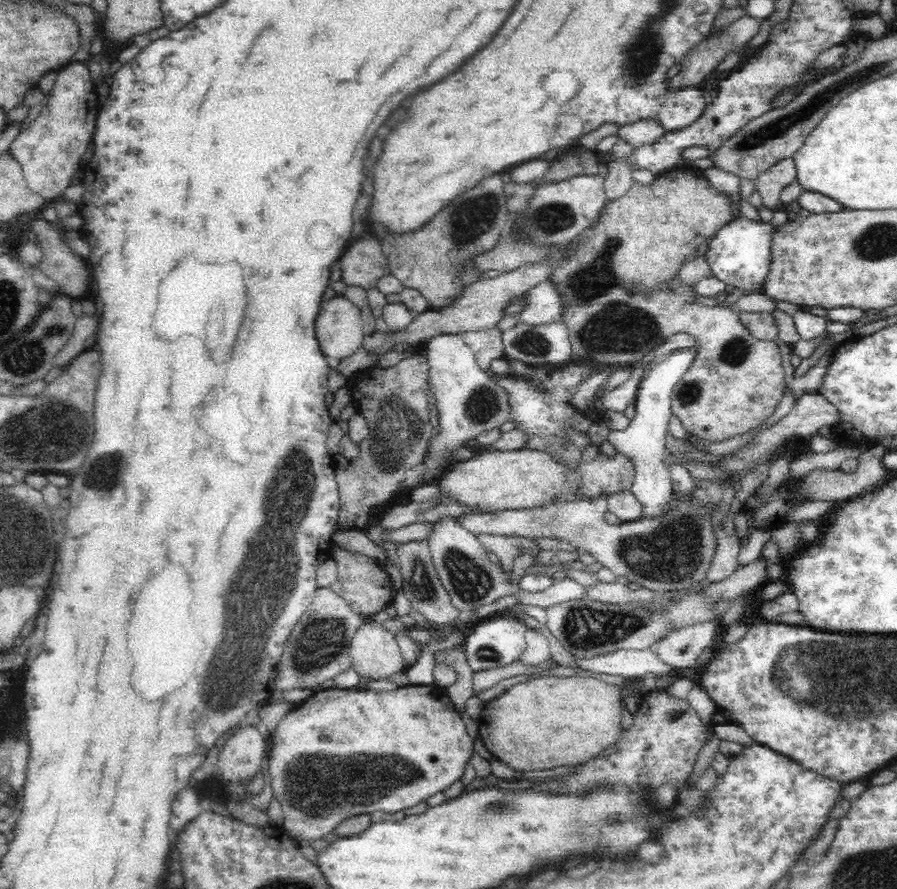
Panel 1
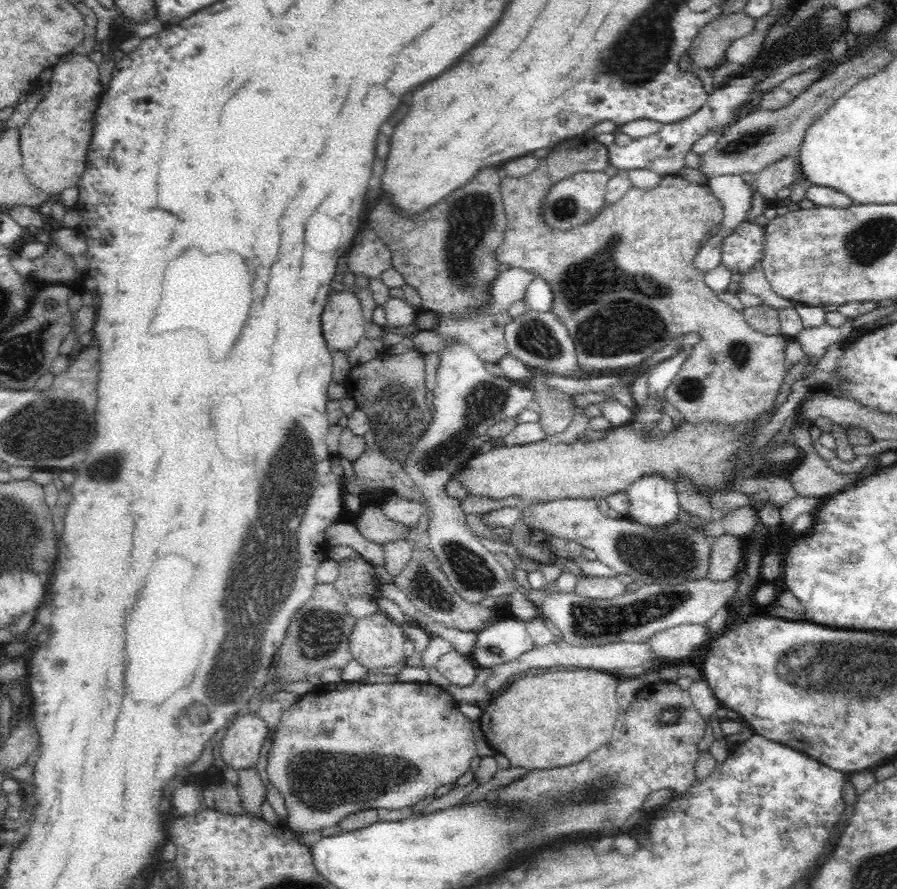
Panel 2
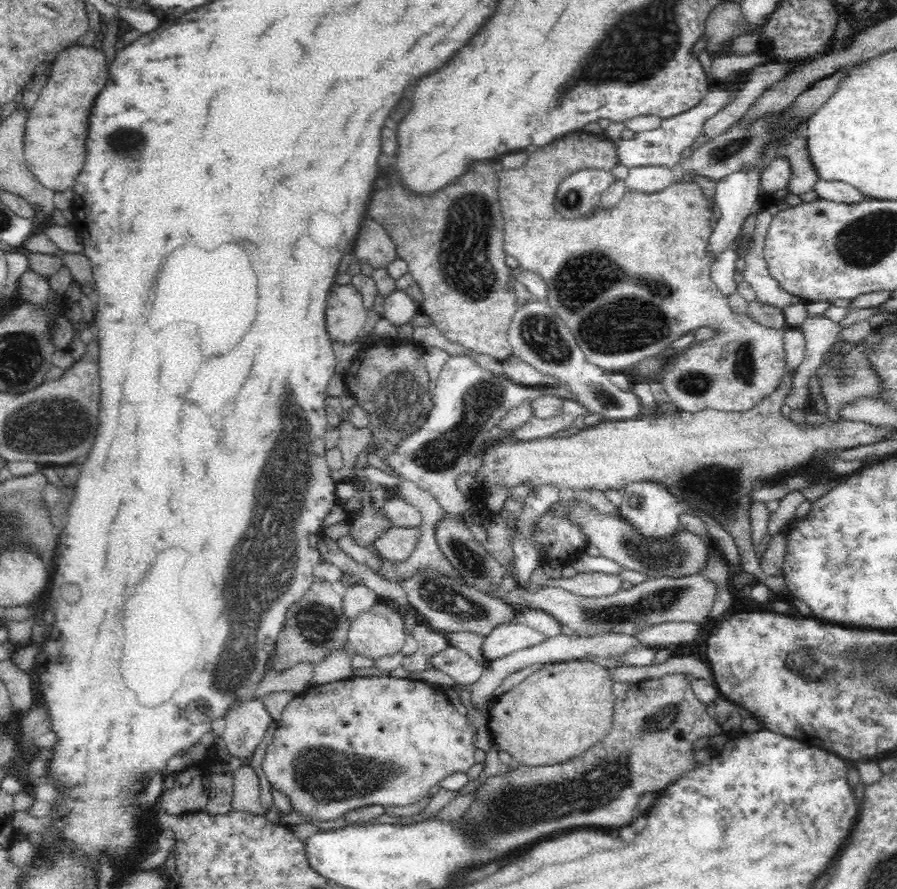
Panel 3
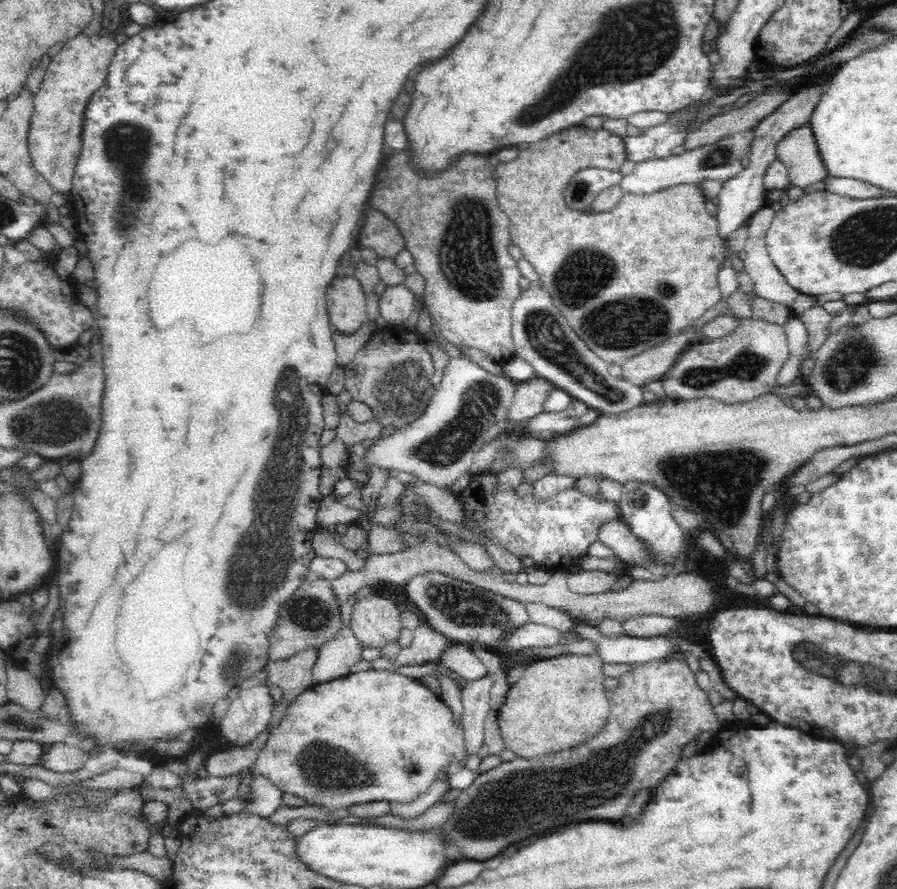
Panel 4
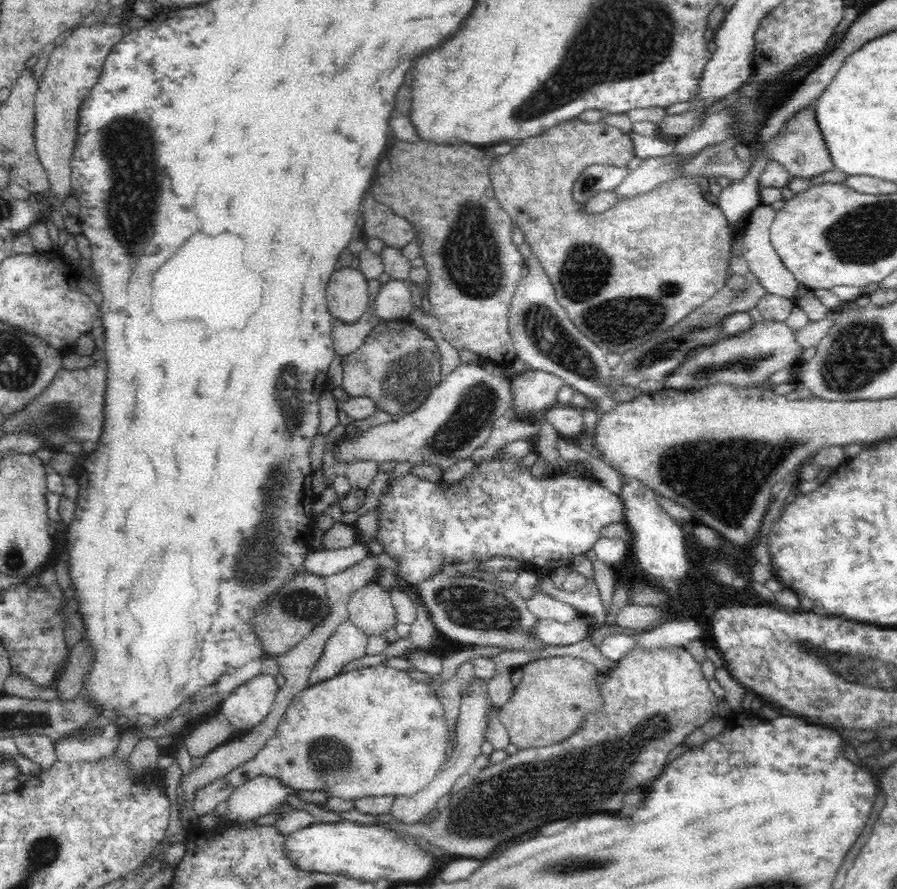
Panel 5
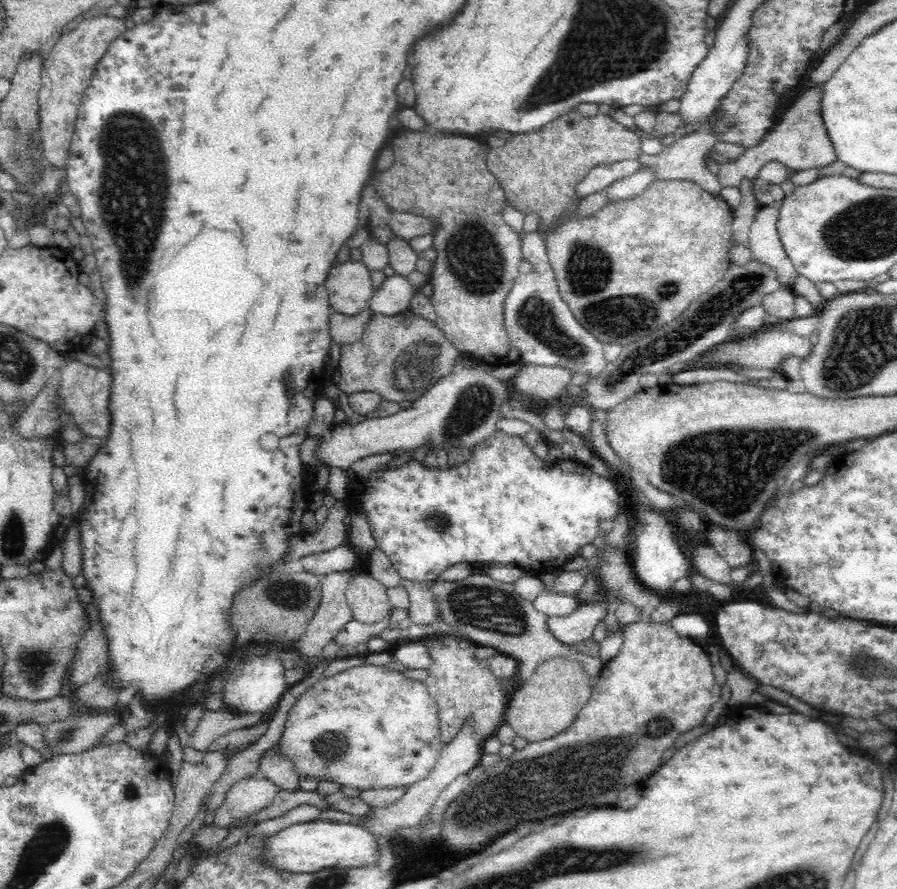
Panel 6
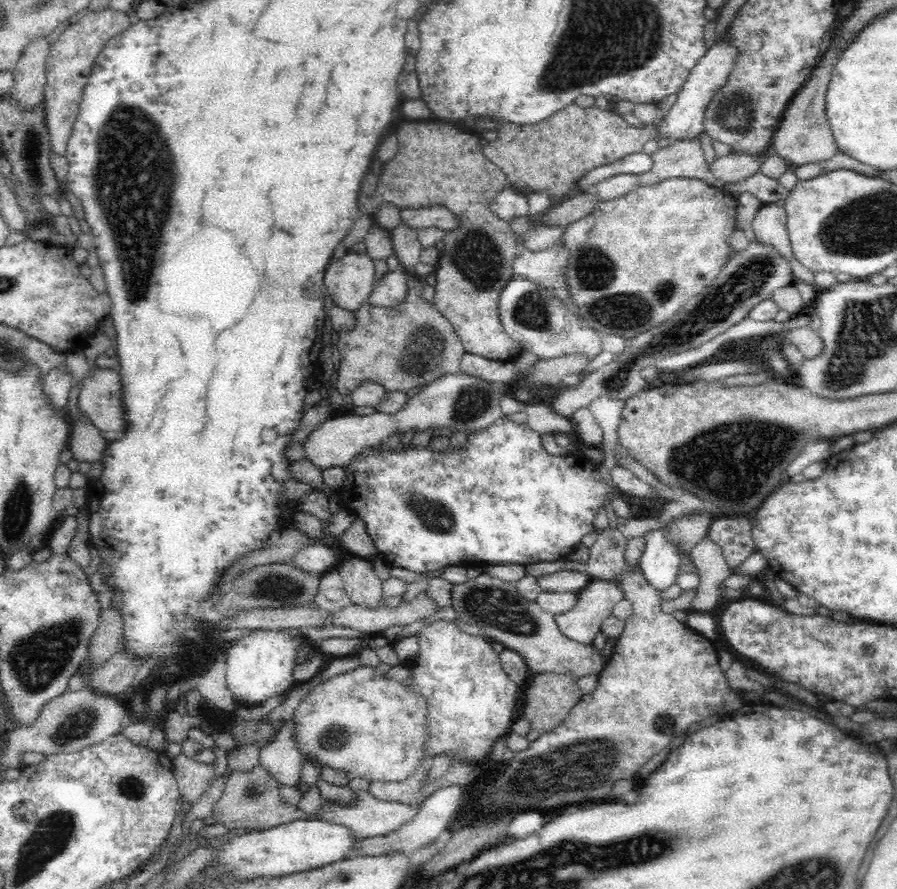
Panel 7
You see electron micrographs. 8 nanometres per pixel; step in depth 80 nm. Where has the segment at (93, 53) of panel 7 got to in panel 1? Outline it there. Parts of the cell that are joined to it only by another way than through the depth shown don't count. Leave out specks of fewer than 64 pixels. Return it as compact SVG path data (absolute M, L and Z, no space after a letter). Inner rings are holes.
M78 62L62 67L49 95L40 116L8 147L11 148L11 156L20 163L28 188L52 203L63 197L72 176L81 168L78 162L80 156L84 156L89 141L93 140L94 124L100 109L88 68Z

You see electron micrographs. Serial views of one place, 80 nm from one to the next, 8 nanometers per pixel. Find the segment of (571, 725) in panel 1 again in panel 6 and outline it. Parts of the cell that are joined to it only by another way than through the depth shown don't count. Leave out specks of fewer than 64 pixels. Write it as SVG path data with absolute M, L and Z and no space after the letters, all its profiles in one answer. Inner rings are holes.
M571 658L546 660L532 676L514 688L504 720L526 742L553 737L572 722L580 707L589 699L593 688L589 679Z

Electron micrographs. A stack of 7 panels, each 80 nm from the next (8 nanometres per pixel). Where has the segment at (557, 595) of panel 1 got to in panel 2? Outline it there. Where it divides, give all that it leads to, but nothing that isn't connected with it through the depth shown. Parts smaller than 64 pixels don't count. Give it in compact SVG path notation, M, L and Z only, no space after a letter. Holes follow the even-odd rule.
M451 339L446 341L447 344L442 351L439 351L440 362L436 370L436 389L434 390L433 404L435 406L434 418L432 418L429 427L425 430L423 436L420 438L420 444L416 445L412 456L409 457L408 462L403 466L403 472L414 481L414 486L420 492L420 496L427 502L427 508L431 511L431 519L429 527L425 534L427 547L436 561L438 566L442 569L446 580L450 583L451 588L455 588L457 596L460 596L462 601L466 603L481 603L482 600L494 600L502 597L509 597L516 592L522 593L525 598L534 606L540 607L546 598L554 596L554 594L576 594L576 585L578 579L574 574L561 572L561 575L548 585L548 588L540 590L525 590L519 581L514 579L513 575L508 573L497 561L494 555L490 553L480 543L478 535L470 528L467 523L467 516L462 513L459 501L457 499L448 497L444 492L444 486L448 480L454 477L456 472L460 472L460 468L466 465L470 458L474 457L474 442L478 440L478 436L484 436L488 428L495 426L496 423L502 422L507 418L514 418L519 412L524 409L531 411L538 411L538 403L534 401L536 394L529 387L501 376L492 376L486 371L486 365L478 359L478 356L458 339Z

